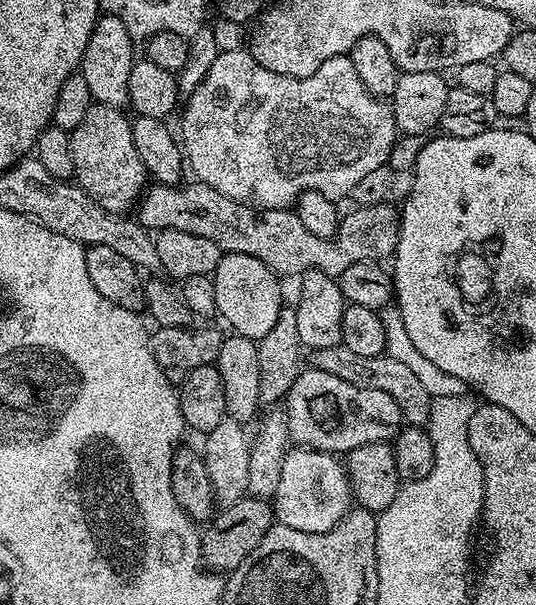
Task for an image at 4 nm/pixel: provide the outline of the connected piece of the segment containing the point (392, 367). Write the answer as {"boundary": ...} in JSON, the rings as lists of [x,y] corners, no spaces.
{"boundary":[[[342,343],[333,347],[316,349],[310,354],[309,361],[314,368],[329,371],[329,375],[337,375],[337,379],[345,379],[345,383],[353,383],[353,387],[369,387],[373,391],[385,391],[401,407],[403,419],[407,425],[426,426],[431,414],[432,394],[427,394],[427,385],[415,374],[411,365],[406,365],[399,357],[391,357],[387,353],[381,355],[356,355]]]}

